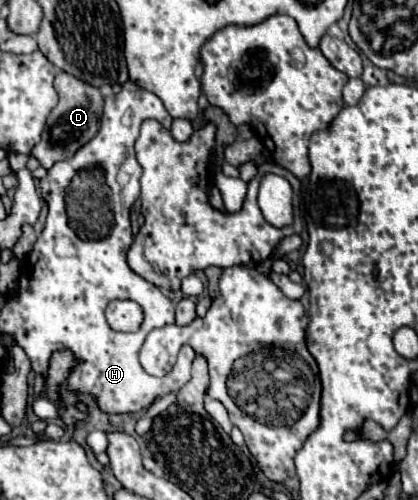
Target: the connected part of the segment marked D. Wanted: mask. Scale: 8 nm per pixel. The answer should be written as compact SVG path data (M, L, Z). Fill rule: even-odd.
M57 72L55 90L59 92L59 104L51 110L41 142L31 152L47 170L59 160L69 160L81 146L85 146L99 132L103 116L103 94L99 92L97 86L91 86L75 78L73 74Z

